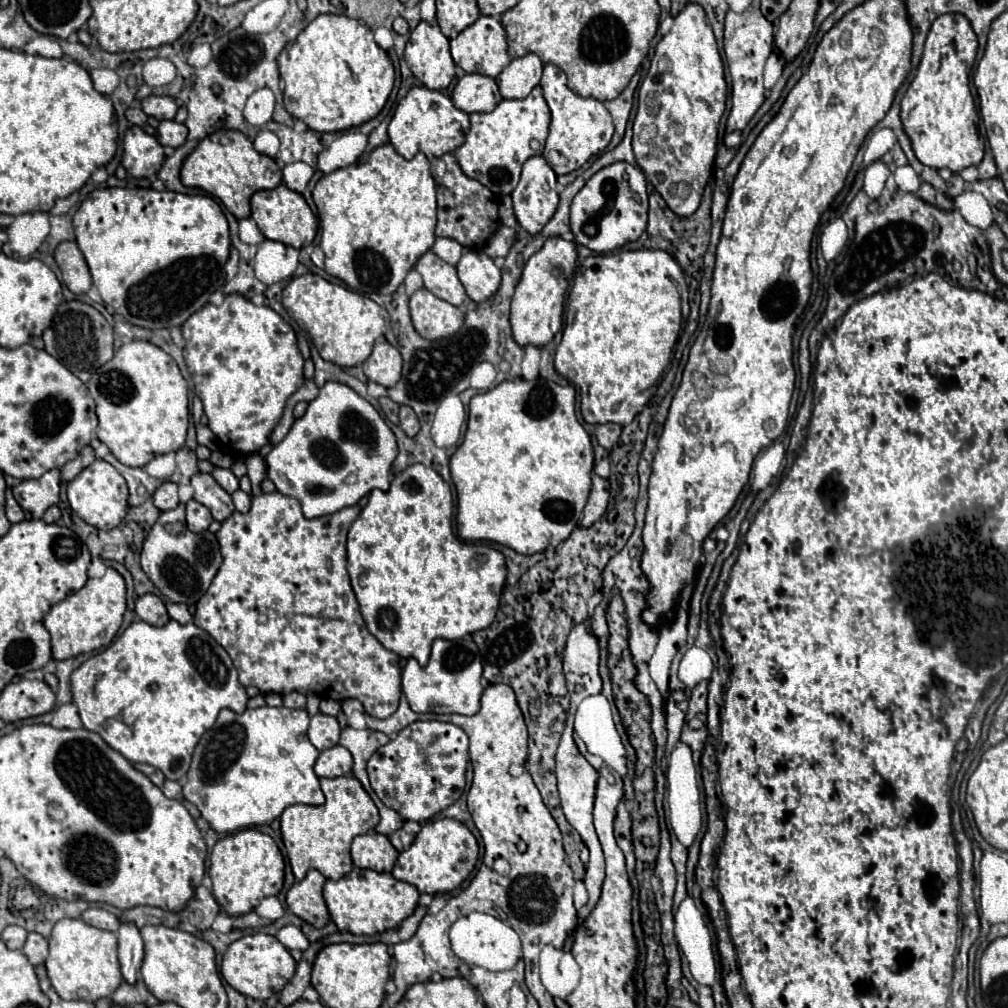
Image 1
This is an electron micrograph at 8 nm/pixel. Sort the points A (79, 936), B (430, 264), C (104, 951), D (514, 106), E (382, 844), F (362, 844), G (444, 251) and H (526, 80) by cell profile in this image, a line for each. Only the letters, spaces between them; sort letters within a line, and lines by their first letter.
A C
B
D
E F
G
H

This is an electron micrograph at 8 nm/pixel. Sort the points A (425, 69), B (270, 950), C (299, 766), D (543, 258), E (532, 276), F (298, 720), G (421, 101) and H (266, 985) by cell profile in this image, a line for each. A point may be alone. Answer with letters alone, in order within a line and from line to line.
A
B H
C F
D E
G

